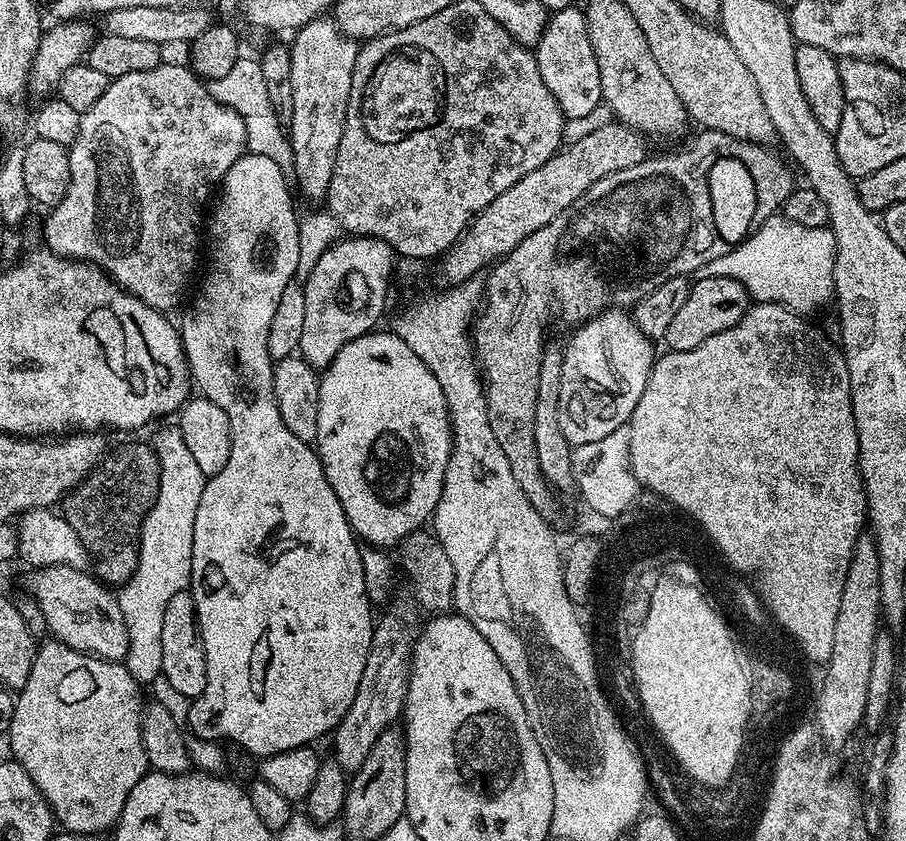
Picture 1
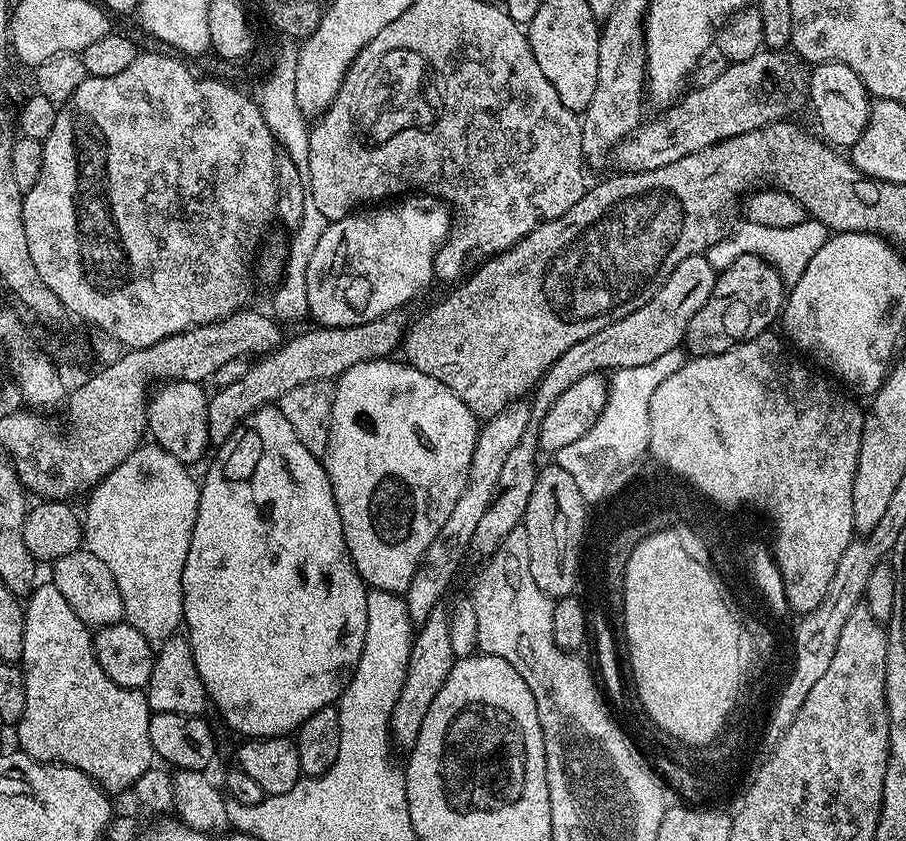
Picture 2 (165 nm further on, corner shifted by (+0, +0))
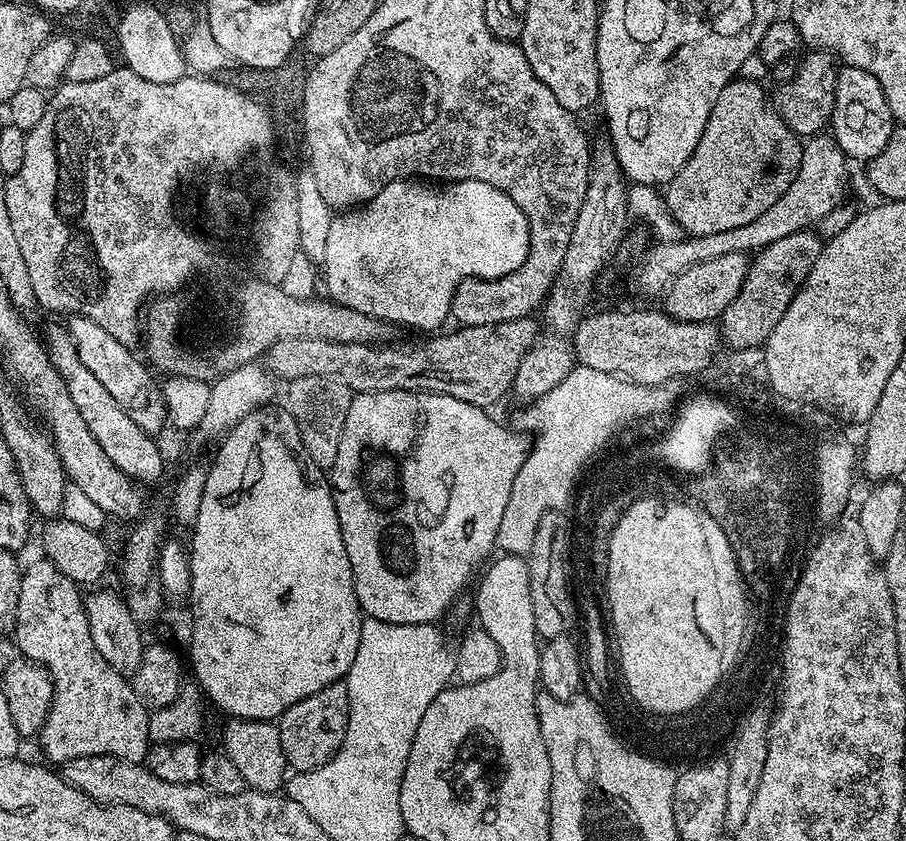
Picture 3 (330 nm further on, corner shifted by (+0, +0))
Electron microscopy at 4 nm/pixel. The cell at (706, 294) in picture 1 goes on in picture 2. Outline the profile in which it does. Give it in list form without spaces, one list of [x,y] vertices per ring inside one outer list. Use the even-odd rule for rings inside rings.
[[[742,254],[742,258],[734,258],[734,262],[730,262],[727,270],[717,275],[714,290],[710,294],[710,298],[706,298],[706,306],[702,306],[702,310],[698,310],[698,314],[694,314],[694,318],[690,318],[690,326],[686,330],[683,342],[687,355],[695,358],[722,354],[735,344],[741,344],[758,334],[769,331],[773,327],[772,323],[775,320],[777,323],[778,317],[781,315],[785,299],[786,285],[784,279],[776,271],[775,264],[770,264],[754,254]]]

